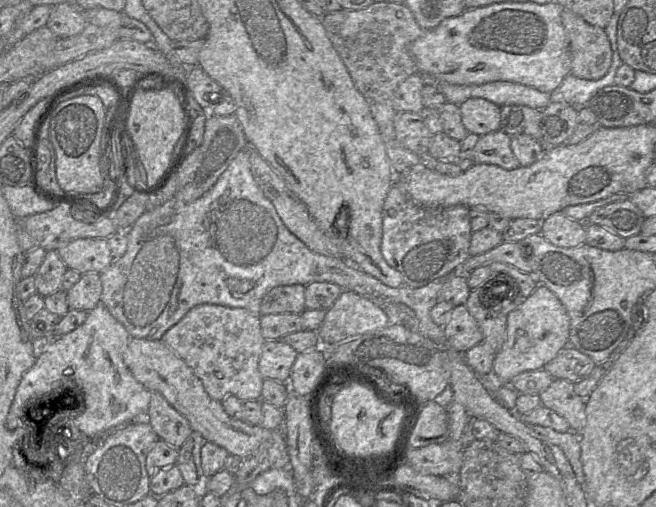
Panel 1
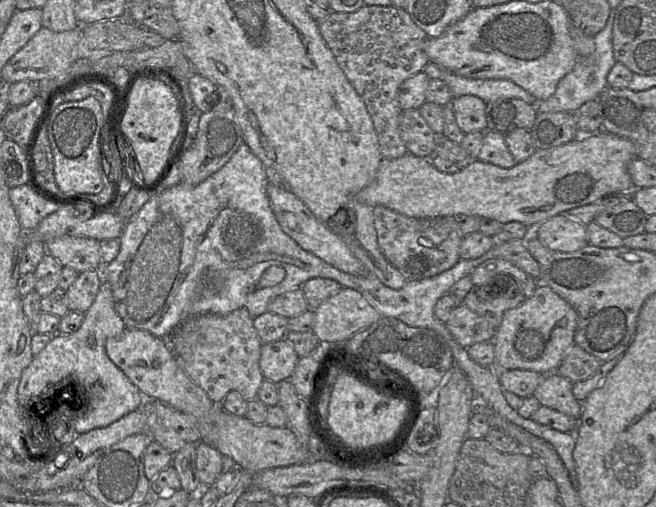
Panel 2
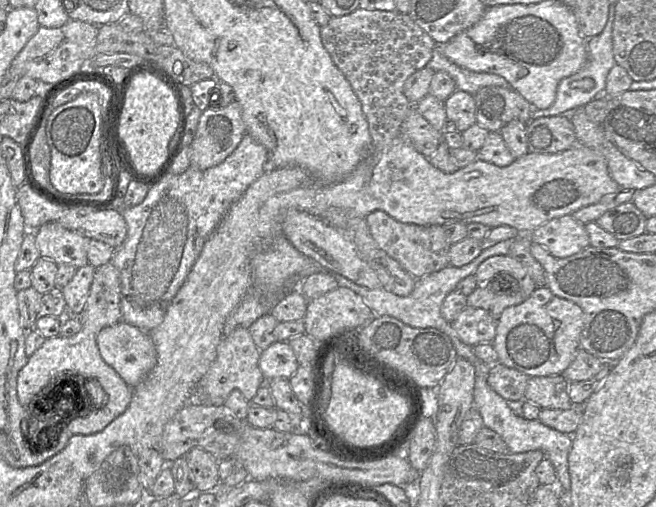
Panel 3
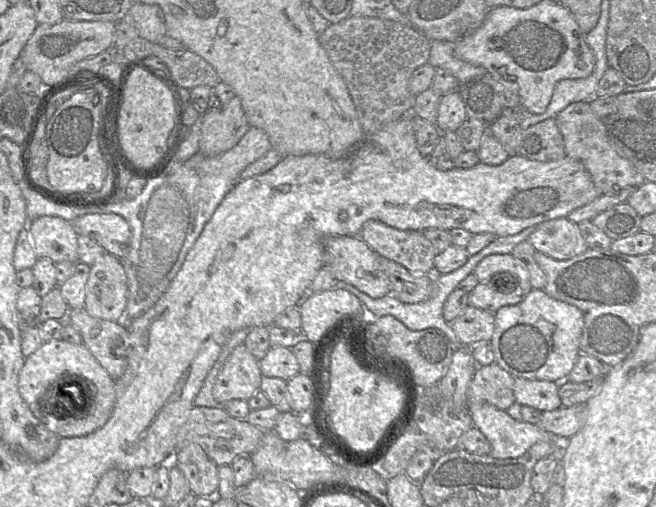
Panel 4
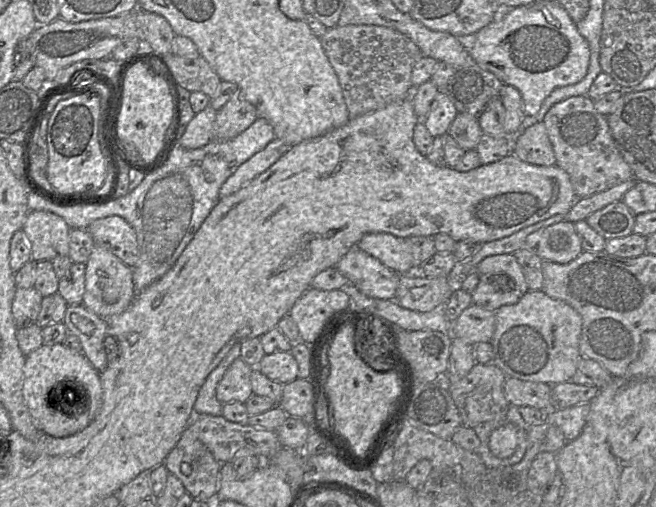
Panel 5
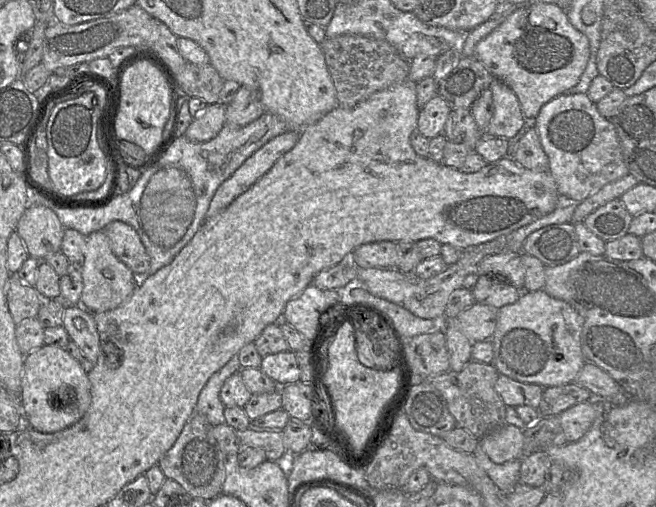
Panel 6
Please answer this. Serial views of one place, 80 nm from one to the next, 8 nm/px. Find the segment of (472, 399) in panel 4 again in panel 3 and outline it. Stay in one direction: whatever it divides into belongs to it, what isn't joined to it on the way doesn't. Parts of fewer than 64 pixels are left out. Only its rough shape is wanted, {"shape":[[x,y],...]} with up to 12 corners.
{"shape":[[500,363],[489,386],[506,401],[524,401],[529,376]]}

